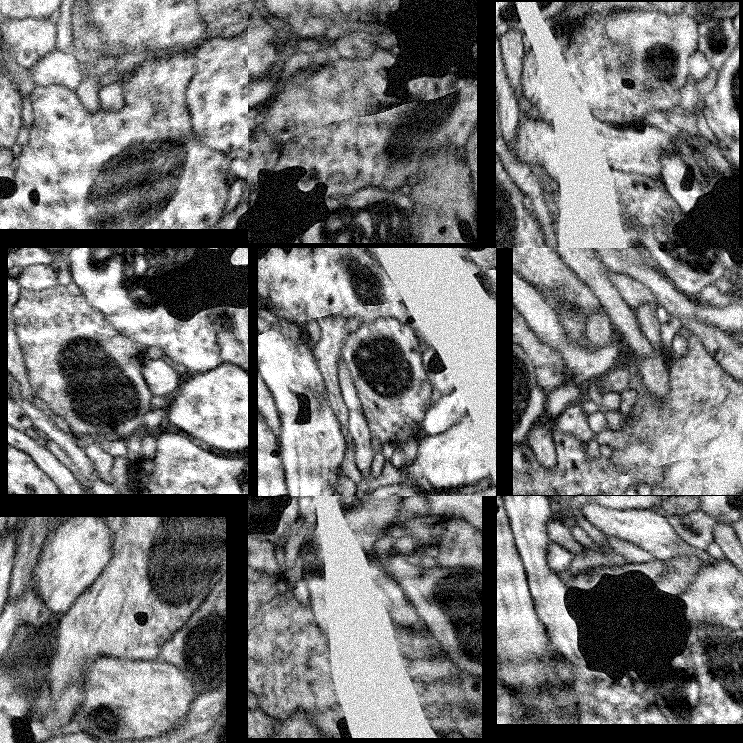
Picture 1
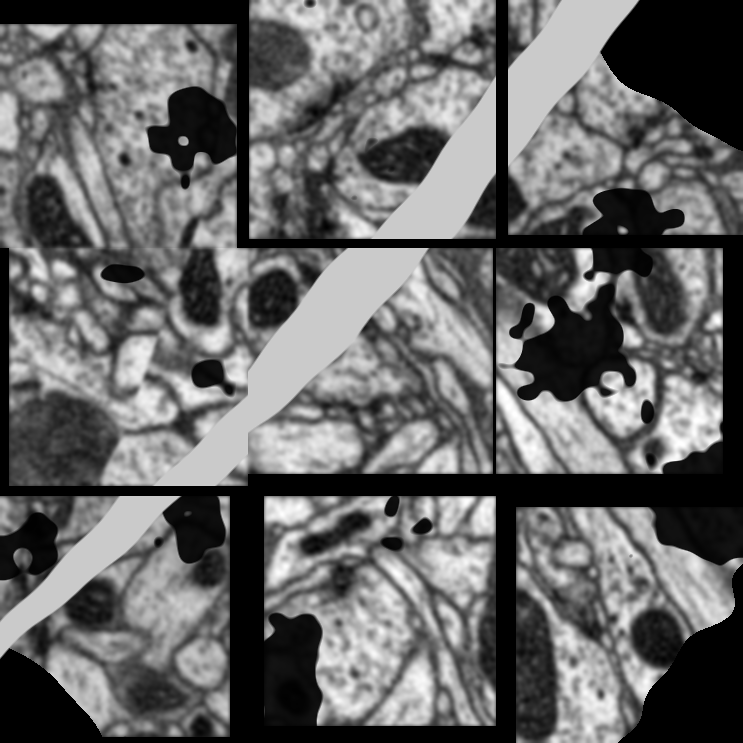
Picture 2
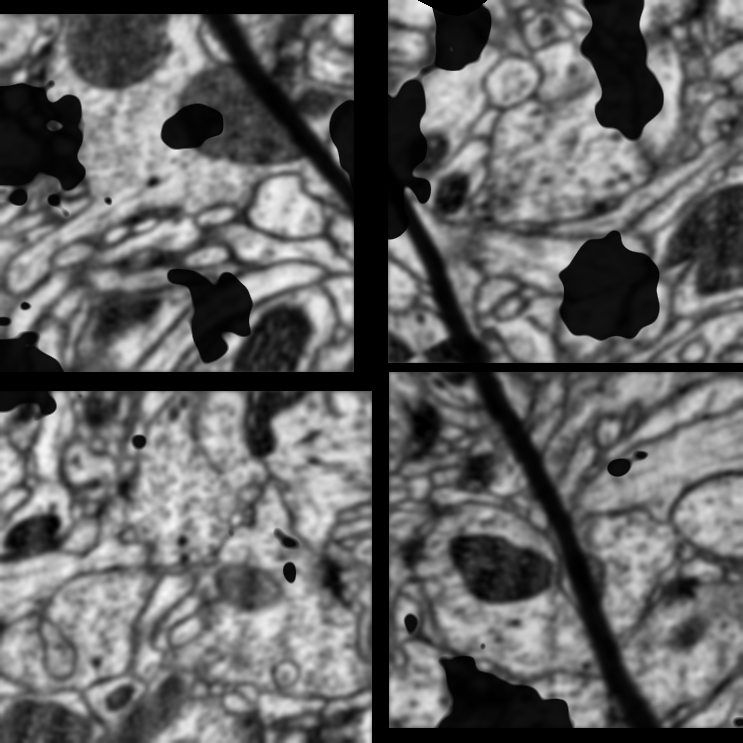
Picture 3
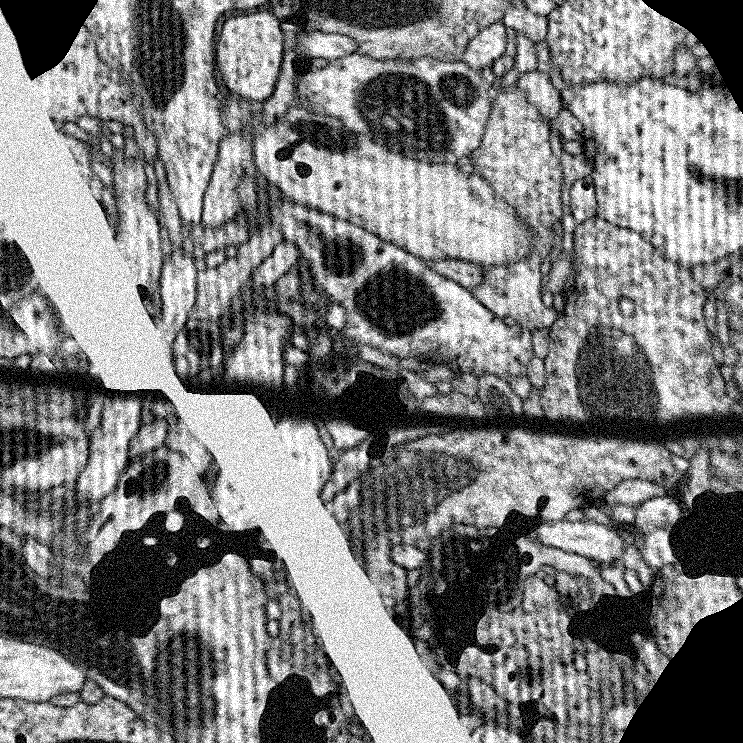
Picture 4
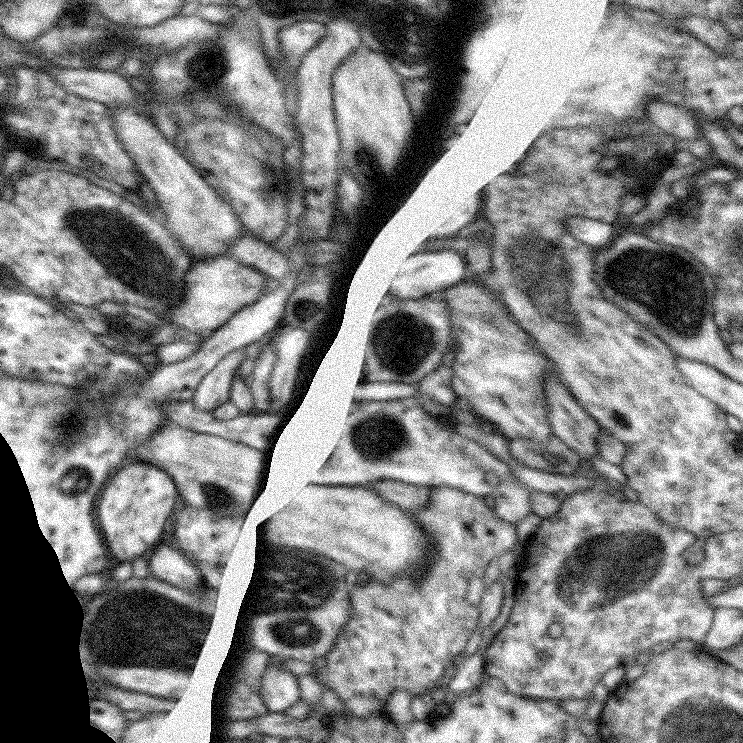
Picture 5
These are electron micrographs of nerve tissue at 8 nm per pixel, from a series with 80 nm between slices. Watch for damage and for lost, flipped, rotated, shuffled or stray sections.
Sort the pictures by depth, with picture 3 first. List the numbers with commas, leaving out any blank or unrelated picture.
3, 2, 1, 5, 4

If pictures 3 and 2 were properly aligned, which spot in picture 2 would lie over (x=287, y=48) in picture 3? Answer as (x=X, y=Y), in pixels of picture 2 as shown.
(x=27, y=640)

